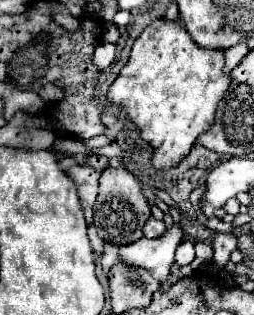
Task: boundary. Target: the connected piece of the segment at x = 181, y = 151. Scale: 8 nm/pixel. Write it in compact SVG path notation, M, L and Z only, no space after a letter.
M155 18L135 40L129 62L111 84L107 98L127 110L141 138L153 146L155 168L179 164L199 134L209 130L215 108L231 82L231 76L225 74L223 68L225 50L201 48L195 44L179 18Z

